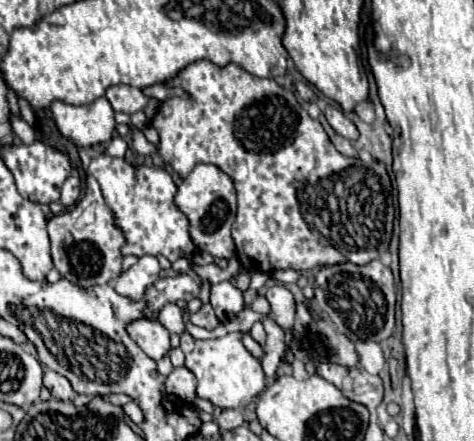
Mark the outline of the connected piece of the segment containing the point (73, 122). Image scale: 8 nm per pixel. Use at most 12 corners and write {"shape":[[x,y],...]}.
{"shape":[[106,97],[80,107],[54,101],[58,131],[76,147],[114,135]]}

